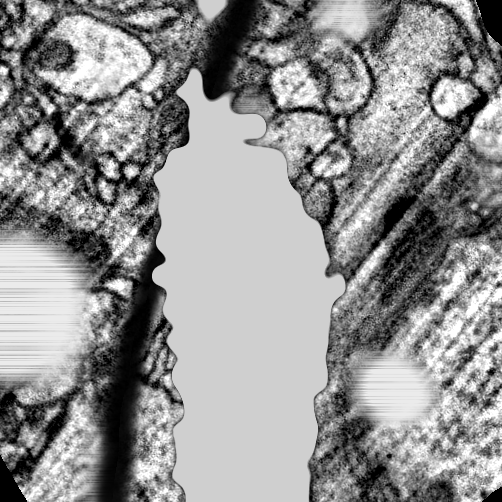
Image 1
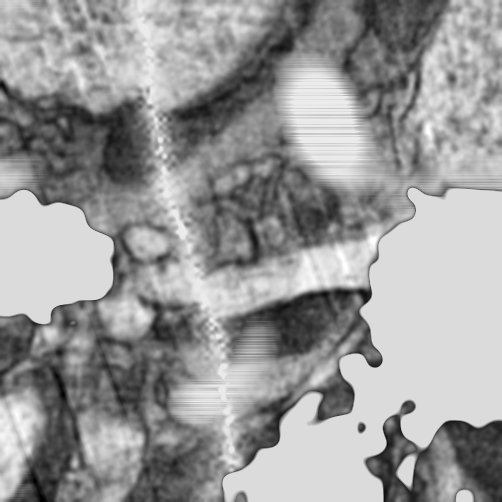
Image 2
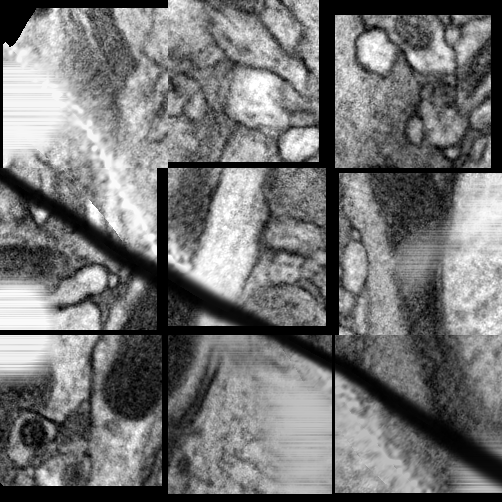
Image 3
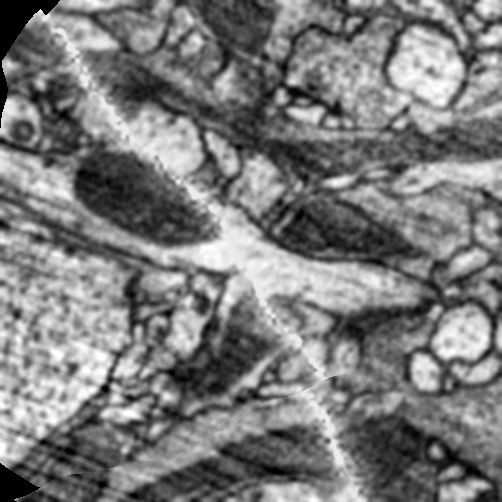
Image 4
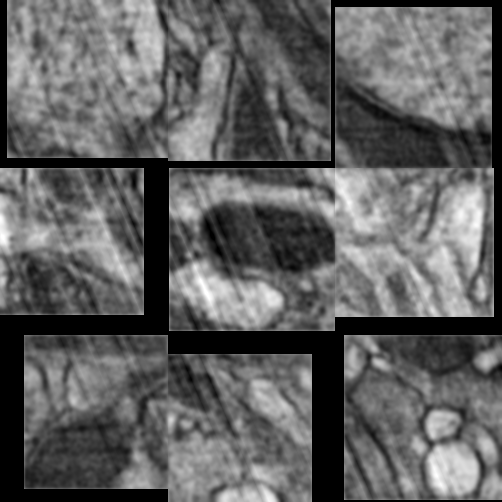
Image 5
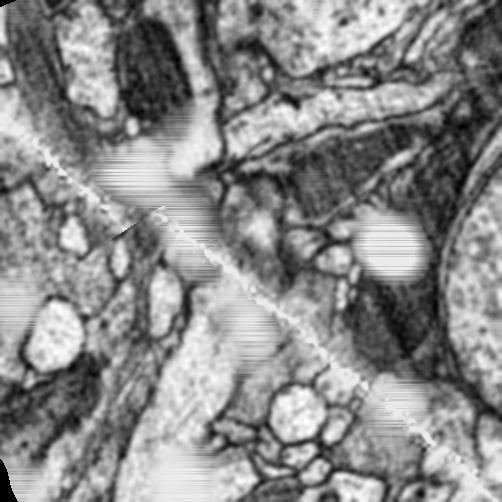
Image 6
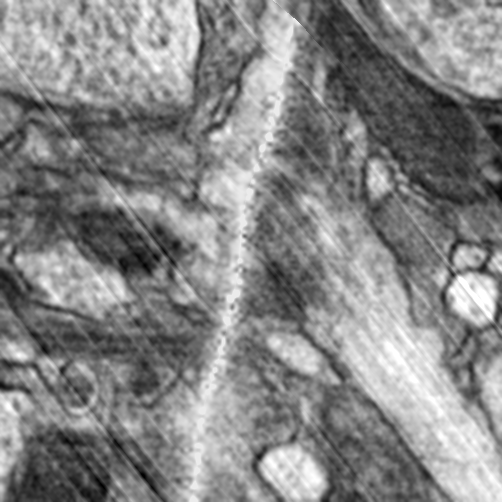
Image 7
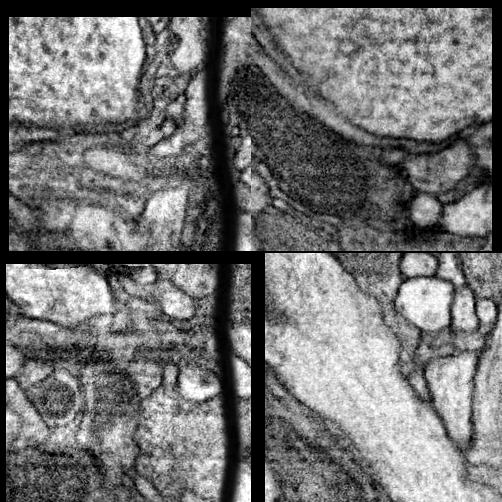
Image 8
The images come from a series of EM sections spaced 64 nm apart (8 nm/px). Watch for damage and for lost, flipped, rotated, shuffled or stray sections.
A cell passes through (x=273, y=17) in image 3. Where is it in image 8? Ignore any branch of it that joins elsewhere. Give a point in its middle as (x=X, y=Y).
(x=487, y=311)

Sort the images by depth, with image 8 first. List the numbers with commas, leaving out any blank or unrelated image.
8, 7, 6, 5, 4, 3, 2, 1

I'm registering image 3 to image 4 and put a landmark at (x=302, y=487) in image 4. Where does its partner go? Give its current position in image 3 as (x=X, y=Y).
(x=451, y=266)

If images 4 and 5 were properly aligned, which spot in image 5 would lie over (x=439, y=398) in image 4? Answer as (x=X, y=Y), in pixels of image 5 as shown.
(x=464, y=409)

